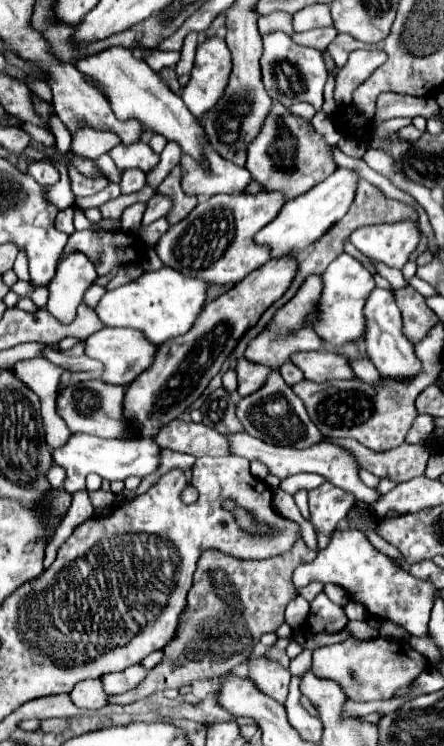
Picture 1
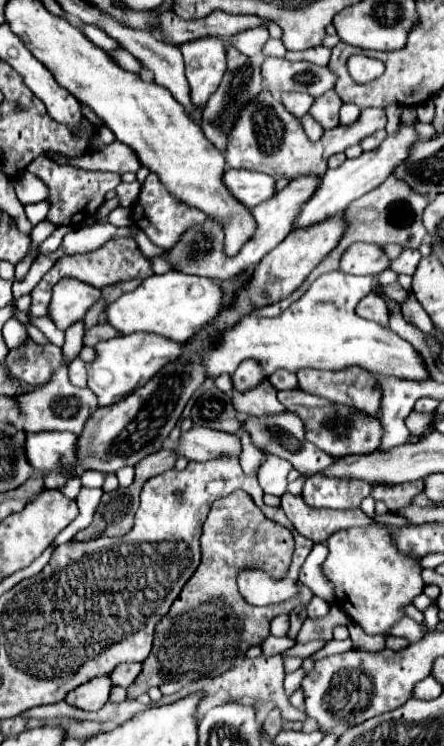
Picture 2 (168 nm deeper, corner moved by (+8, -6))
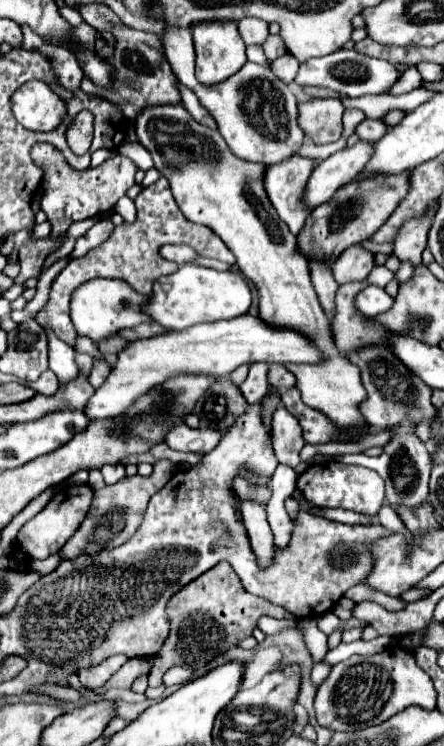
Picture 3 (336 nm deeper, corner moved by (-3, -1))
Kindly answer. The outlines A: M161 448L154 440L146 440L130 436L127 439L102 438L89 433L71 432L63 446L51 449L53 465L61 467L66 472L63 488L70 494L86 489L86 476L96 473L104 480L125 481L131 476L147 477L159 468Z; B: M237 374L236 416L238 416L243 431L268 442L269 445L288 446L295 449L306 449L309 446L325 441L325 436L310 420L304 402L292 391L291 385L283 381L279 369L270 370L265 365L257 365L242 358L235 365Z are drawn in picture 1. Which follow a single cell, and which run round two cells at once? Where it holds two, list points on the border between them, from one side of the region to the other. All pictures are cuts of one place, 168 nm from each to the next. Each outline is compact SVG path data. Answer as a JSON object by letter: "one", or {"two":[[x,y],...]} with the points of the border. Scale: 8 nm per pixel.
{"A":"one","B":{"two":[[272,370],[258,389],[238,398]]}}

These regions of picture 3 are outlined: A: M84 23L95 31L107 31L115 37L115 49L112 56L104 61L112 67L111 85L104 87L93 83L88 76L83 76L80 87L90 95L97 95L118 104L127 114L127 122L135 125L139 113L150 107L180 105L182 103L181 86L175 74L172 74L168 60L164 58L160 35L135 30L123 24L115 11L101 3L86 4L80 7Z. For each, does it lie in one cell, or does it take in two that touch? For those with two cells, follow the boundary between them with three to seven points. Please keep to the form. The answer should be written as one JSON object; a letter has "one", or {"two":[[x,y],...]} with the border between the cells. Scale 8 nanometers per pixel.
{"A":"one"}

